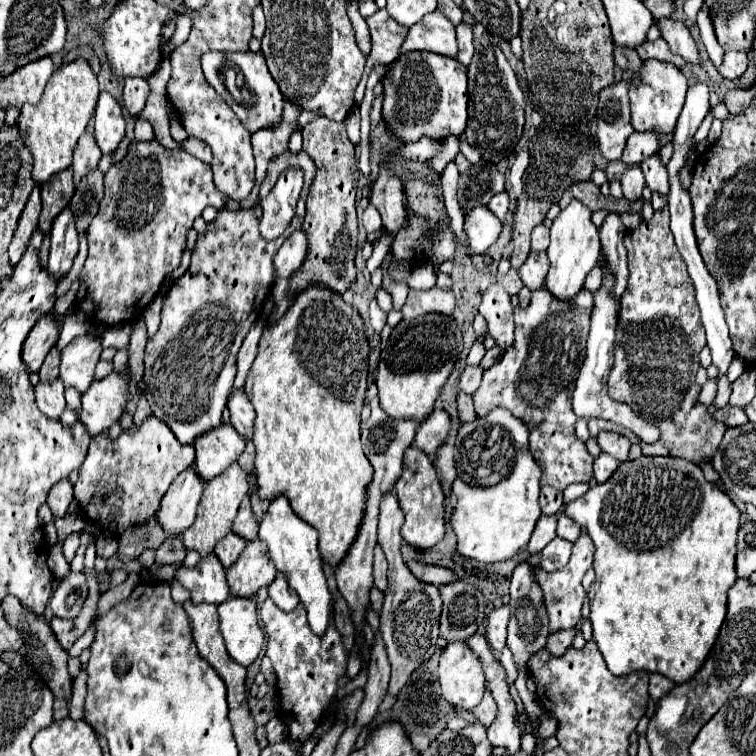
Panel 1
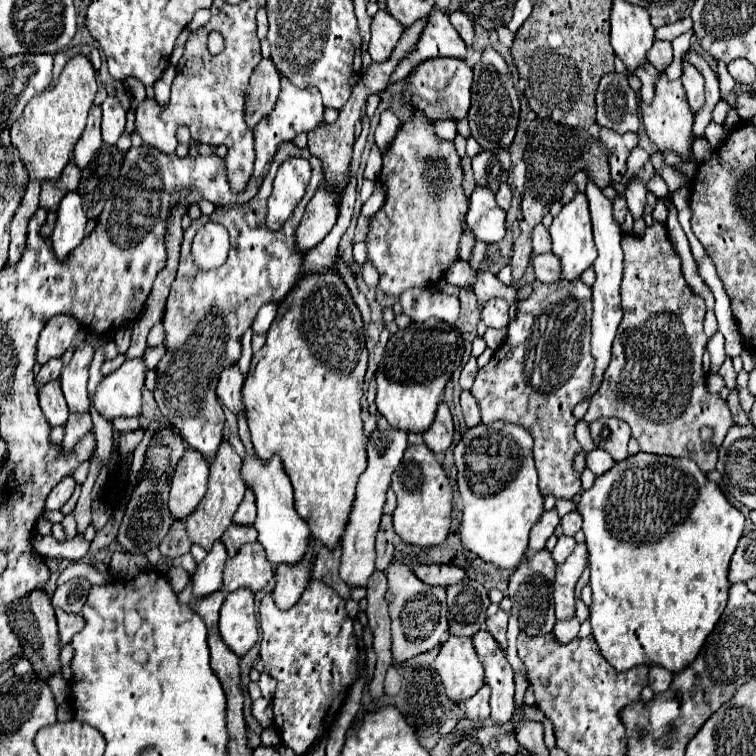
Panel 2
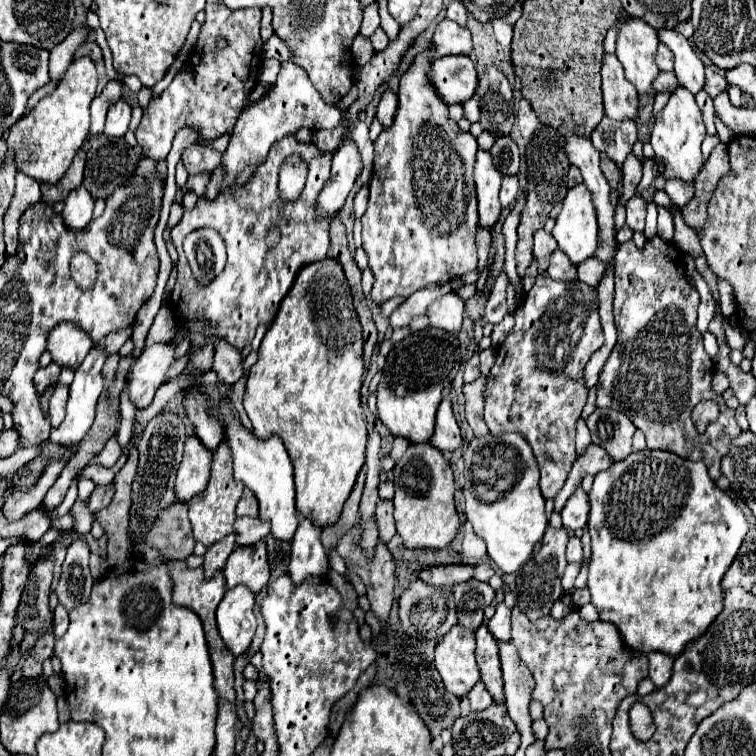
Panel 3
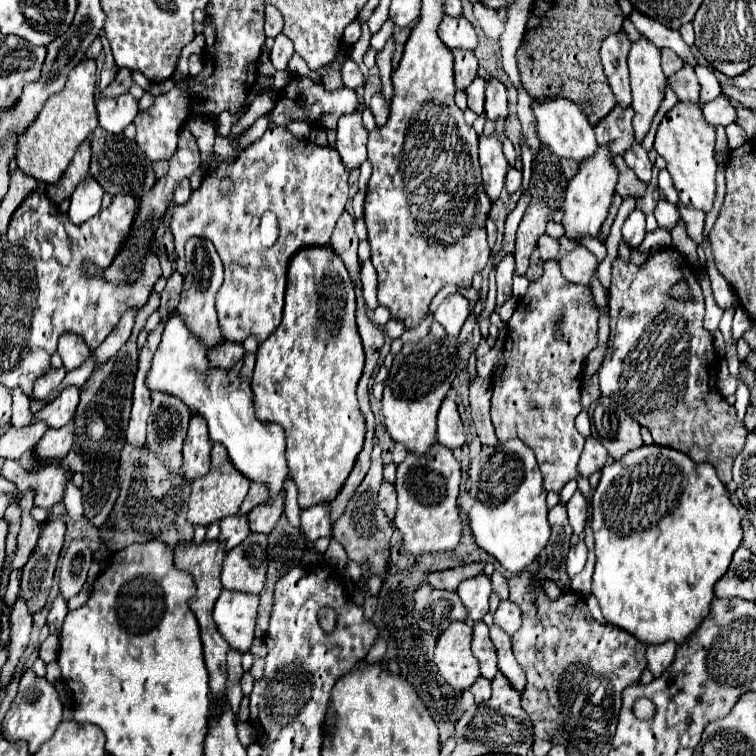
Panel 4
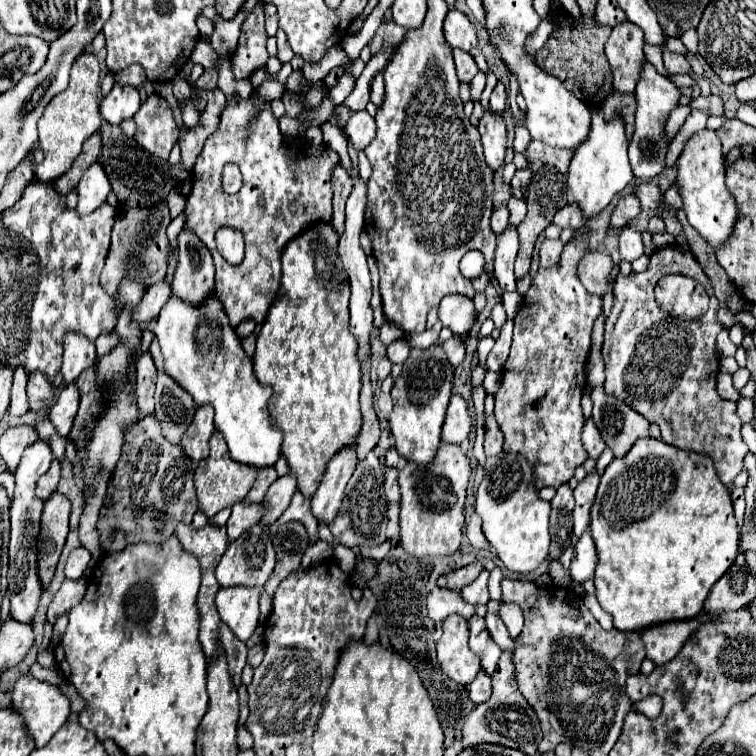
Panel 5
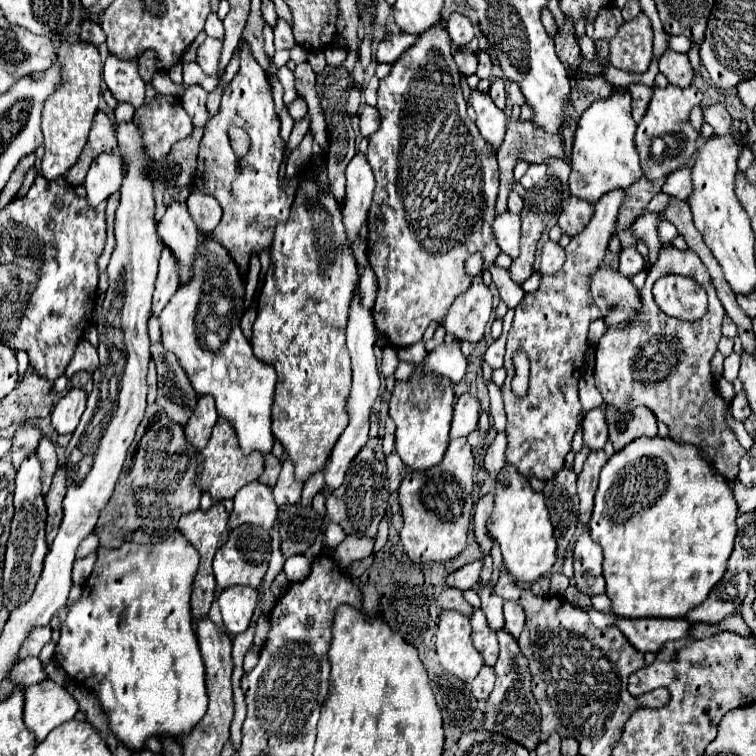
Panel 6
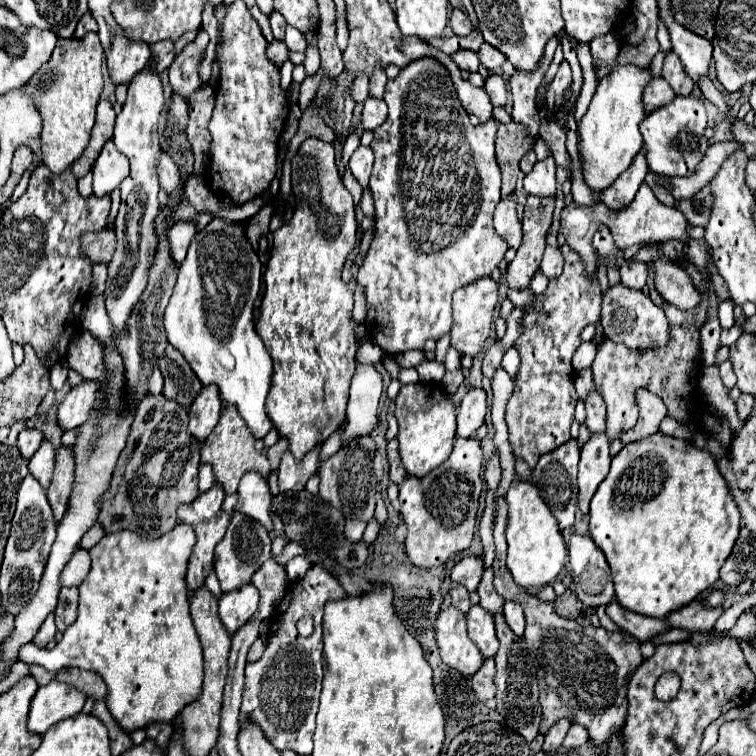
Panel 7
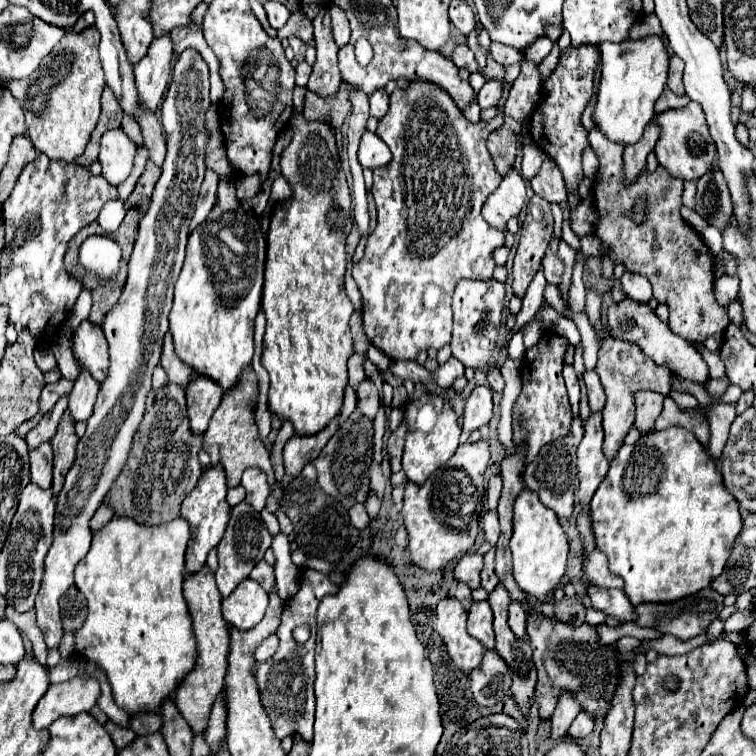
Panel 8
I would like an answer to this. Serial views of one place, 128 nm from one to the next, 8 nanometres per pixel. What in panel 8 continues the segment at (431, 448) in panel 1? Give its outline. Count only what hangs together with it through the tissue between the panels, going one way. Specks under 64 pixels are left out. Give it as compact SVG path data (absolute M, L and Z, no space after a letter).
M476 386L466 400L462 414L462 430L472 432L486 426L492 418L492 390L488 386Z

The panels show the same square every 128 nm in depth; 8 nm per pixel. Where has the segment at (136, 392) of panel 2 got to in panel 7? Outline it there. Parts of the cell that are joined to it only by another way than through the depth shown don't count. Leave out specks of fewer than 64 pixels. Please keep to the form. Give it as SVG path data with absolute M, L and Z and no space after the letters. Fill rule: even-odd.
M214 218L196 234L188 248L188 256L180 266L174 294L166 306L164 326L168 342L188 360L200 382L204 386L216 384L224 404L234 404L252 434L262 440L272 428L272 420L264 410L264 400L270 390L272 358L256 334L252 320L262 264L246 230L248 222ZM214 276L222 276L220 280L224 282L226 294L216 288Z

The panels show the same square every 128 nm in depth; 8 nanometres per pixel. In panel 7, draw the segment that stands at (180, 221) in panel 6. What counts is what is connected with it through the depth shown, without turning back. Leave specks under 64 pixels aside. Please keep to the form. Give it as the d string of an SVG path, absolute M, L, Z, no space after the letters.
M162 150L162 158L158 158L158 178L160 178L160 186L166 192L174 192L178 188L180 176L178 176L178 166L172 160L172 156L168 154L168 150Z

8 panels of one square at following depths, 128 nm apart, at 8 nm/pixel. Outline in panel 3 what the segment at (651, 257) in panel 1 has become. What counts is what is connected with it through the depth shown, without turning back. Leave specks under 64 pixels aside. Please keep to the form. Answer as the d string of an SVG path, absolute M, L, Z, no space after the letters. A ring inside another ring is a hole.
M654 236L654 238L650 238L650 240L646 242L646 246L644 246L642 250L638 250L638 248L632 244L632 240L618 246L618 252L616 252L616 292L614 292L614 322L616 322L616 330L618 330L618 342L616 342L616 346L612 348L610 358L606 360L606 364L604 364L604 368L602 368L602 374L600 374L600 382L598 382L598 406L602 406L602 408L604 408L604 406L606 406L606 408L616 408L616 410L628 414L630 420L634 422L634 426L646 434L648 448L652 448L652 450L668 450L668 452L674 452L674 454L678 454L678 456L682 456L682 458L688 458L688 460L702 460L702 462L708 466L708 472L710 472L712 480L718 480L718 478L722 476L722 472L720 472L720 462L722 462L722 458L728 454L732 440L734 440L742 430L740 430L740 426L738 426L738 422L736 422L734 412L726 406L724 398L718 396L718 394L710 388L710 380L712 380L712 376L714 376L714 362L712 362L712 358L706 354L704 342L702 342L702 334L700 334L698 328L696 328L696 310L698 310L698 304L700 304L700 296L698 296L696 288L694 288L694 286L688 282L688 278L686 278L682 250L680 250L676 244L664 242L664 240L660 240L658 236ZM700 400L714 400L714 402L720 406L720 416L718 416L718 420L716 420L716 422L710 422L704 434L700 434L700 432L696 430L696 426L694 426L694 422L692 422L692 416L690 416L692 410L694 410L694 406L696 406Z

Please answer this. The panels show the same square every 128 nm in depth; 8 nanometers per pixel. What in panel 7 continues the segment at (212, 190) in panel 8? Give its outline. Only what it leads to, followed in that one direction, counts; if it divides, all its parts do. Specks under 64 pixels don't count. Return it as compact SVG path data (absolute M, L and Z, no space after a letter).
M188 220L188 222L178 222L172 226L172 232L168 236L170 240L170 248L172 248L172 254L178 258L178 264L186 258L186 250L190 246L190 240L194 238L196 234L196 222L194 220Z

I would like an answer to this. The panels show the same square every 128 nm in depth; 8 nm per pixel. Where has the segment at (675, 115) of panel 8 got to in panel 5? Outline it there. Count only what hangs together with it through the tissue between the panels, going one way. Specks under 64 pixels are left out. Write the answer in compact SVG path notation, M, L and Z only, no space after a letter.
M646 62L644 64L644 72L638 80L638 86L634 90L636 102L638 102L638 110L636 110L636 130L632 134L630 140L630 148L628 148L628 156L630 156L630 166L632 172L638 180L648 182L650 178L658 176L664 168L666 168L666 152L670 146L670 138L666 134L666 122L670 112L680 106L680 90L664 76L660 76L656 72L656 68Z

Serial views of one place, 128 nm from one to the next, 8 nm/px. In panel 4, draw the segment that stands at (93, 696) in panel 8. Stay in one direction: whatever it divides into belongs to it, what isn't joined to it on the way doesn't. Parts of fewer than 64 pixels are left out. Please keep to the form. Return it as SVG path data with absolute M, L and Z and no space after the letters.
M26 670L20 678L18 694L12 700L10 710L4 716L2 722L2 734L4 738L16 742L16 740L26 740L30 746L30 752L36 752L40 744L44 744L48 738L52 738L56 726L62 722L62 704L58 698L56 688L46 680L34 674L34 670Z

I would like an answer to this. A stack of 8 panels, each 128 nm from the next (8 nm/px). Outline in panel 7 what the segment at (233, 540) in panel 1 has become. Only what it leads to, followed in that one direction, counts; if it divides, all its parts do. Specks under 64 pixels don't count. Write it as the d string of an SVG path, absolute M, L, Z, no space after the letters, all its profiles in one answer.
M320 446L312 448L300 462L296 462L294 456L292 456L292 452L286 450L282 454L282 462L278 466L280 492L286 492L286 490L302 490L306 486L308 478L318 468L318 456L320 456Z

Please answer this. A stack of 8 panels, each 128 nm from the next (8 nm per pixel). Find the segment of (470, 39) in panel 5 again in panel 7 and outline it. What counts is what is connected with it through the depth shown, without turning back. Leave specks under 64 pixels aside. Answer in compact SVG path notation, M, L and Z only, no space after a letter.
M454 8L450 14L450 26L454 30L454 34L458 36L468 36L472 32L472 22L468 18L466 12L462 12L460 8Z

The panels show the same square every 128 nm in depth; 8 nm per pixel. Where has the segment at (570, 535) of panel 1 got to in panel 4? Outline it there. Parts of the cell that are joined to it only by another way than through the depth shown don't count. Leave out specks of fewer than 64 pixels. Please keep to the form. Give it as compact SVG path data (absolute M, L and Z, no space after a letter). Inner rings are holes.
M583 409L576 417L575 426L584 438L591 435L591 417L589 416L587 410ZM576 490L574 496L568 500L568 520L574 528L574 534L582 534L586 524L586 498L580 490Z

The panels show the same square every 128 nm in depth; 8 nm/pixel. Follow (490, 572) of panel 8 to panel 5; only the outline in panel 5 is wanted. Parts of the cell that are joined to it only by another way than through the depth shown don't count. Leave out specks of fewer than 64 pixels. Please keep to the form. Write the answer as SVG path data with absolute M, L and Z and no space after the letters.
M490 600L486 604L488 612L486 612L486 626L490 630L490 636L494 638L494 642L502 648L502 650L514 650L514 640L508 636L508 630L504 626L504 622L500 620L499 610L500 602L496 600Z

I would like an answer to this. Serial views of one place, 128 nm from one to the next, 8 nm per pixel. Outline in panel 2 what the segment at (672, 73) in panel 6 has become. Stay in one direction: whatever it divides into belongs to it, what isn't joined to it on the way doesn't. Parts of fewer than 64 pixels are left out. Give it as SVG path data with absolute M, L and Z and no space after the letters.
M658 40L658 42L652 46L652 52L648 52L648 62L650 62L656 70L664 72L664 70L672 64L672 44Z

